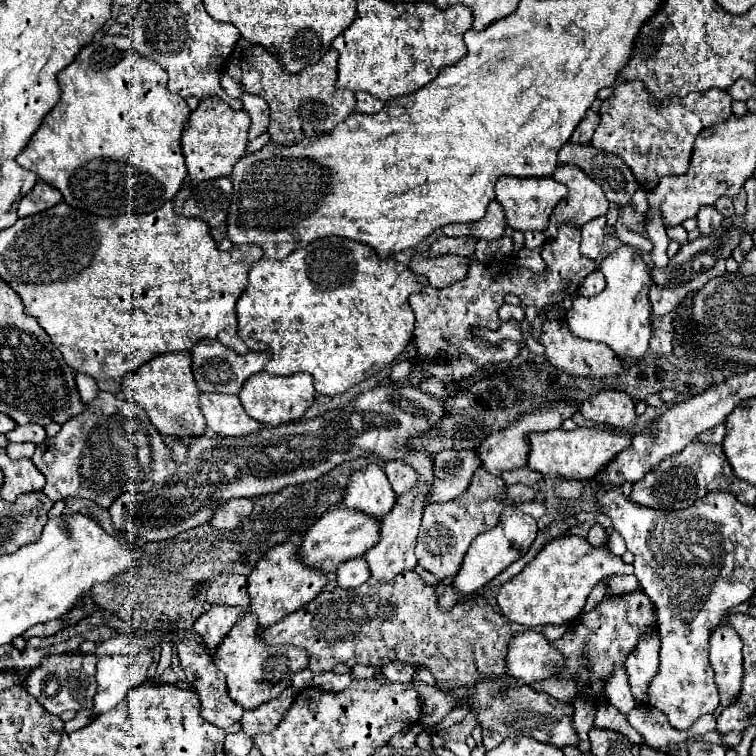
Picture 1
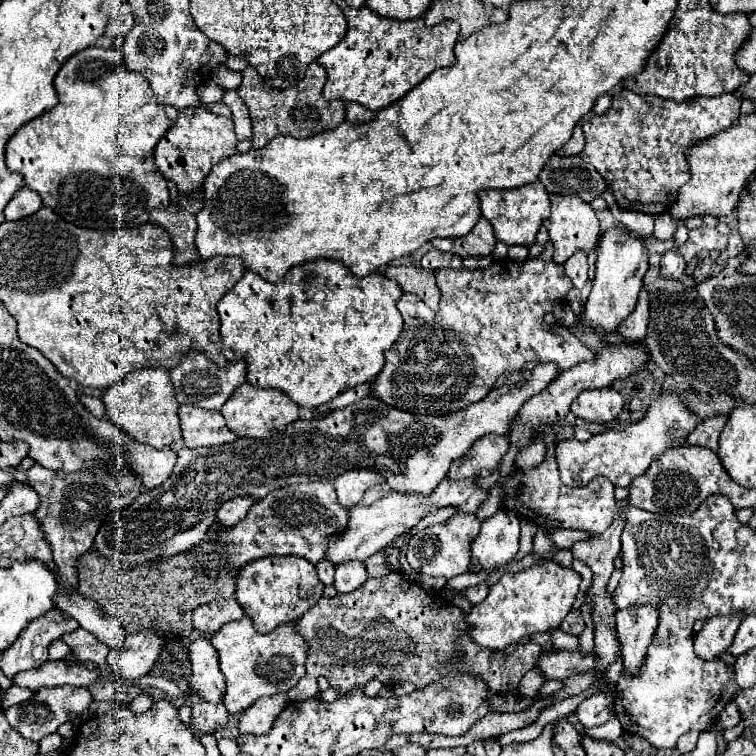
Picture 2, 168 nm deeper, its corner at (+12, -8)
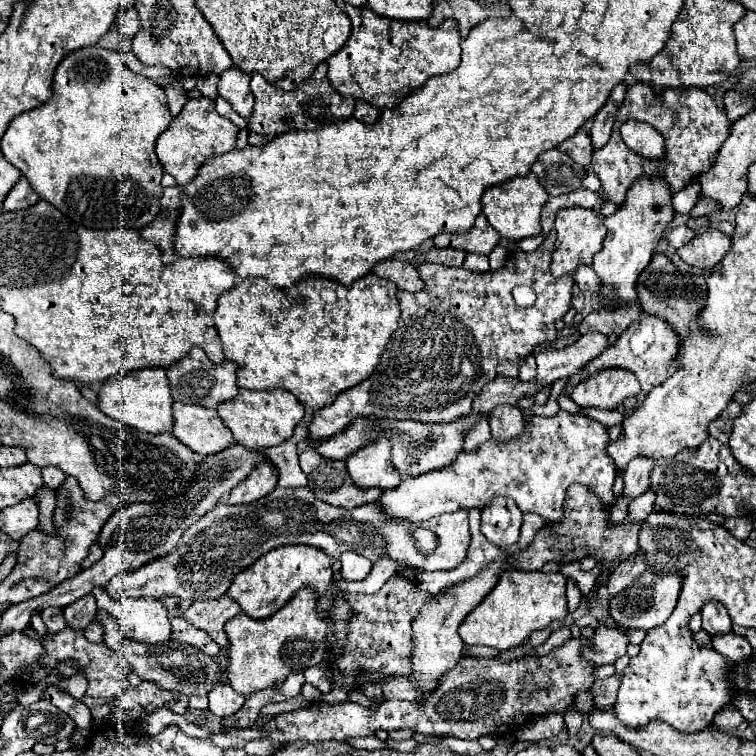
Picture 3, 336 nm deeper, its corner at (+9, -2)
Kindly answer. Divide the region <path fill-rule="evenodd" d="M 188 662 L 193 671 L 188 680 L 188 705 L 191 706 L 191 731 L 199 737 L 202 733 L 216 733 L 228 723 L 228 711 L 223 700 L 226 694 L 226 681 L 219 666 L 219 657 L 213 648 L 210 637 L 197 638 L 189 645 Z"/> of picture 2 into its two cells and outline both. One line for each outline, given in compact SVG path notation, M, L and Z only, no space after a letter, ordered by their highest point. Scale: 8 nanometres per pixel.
M210 637L197 638L189 647L188 662L193 672L188 695L196 694L205 704L223 704L227 685Z
M196 694L188 695L191 706L191 731L199 737L202 733L216 733L228 723L228 711L224 704L205 704Z

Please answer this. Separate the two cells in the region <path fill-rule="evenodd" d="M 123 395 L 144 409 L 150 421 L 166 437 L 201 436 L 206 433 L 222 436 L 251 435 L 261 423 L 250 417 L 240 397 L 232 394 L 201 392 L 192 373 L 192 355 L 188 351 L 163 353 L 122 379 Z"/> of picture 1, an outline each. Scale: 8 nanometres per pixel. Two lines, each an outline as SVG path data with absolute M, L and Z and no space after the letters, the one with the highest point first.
M188 351L163 353L122 379L123 395L144 409L150 421L166 437L201 436L208 433L200 409L201 391L192 373L192 355Z
M201 392L199 401L208 433L243 436L251 435L261 427L259 421L246 413L237 394Z

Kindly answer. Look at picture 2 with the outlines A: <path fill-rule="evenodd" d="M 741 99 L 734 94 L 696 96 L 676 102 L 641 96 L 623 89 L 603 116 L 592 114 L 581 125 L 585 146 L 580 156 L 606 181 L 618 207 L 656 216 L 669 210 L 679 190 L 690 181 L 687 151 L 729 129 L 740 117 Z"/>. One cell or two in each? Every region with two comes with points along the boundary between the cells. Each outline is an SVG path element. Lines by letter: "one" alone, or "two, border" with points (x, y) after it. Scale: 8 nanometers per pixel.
A: one

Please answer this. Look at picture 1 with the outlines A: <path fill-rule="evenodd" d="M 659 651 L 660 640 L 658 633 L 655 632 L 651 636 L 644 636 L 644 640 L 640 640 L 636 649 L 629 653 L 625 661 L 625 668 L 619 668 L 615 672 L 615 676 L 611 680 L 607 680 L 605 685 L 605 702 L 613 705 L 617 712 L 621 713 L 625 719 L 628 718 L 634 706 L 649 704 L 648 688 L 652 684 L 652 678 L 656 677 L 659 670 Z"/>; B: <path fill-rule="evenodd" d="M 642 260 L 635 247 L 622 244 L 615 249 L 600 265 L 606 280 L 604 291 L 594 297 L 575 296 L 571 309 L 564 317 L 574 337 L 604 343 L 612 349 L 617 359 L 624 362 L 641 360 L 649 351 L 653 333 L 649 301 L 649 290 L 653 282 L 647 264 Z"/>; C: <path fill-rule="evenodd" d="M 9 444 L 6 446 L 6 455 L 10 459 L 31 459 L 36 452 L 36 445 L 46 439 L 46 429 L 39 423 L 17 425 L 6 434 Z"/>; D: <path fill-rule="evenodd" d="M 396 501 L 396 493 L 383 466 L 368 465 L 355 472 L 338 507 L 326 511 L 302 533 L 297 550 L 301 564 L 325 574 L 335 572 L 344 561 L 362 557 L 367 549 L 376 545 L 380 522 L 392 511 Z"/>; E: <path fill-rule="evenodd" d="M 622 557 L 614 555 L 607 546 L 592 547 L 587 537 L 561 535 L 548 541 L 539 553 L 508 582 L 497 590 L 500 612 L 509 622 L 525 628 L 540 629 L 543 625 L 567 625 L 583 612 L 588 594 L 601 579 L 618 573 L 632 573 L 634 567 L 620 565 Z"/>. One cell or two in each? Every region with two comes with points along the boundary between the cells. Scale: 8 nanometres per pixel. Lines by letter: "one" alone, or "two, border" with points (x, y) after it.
A: two, border (625, 668), (628, 688), (636, 704)
B: one
C: two, border (9, 442), (29, 441), (35, 445)
D: two, border (340, 503), (347, 508), (364, 512), (379, 522)
E: one

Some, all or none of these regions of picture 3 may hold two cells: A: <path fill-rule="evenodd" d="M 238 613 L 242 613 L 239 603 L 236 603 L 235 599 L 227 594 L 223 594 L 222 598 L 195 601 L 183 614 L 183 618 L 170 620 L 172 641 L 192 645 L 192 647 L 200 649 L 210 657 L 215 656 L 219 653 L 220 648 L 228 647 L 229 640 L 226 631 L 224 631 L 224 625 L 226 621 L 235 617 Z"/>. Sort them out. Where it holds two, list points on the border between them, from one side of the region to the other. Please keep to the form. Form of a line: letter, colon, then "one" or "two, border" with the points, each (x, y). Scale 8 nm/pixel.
A: two, border (183, 618), (201, 628), (220, 647)

